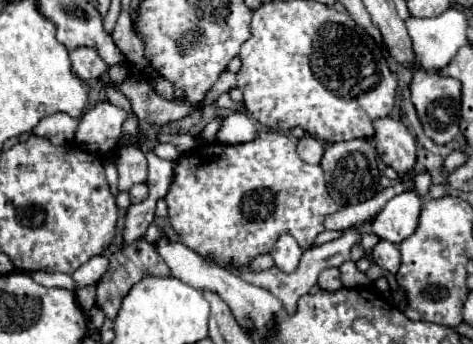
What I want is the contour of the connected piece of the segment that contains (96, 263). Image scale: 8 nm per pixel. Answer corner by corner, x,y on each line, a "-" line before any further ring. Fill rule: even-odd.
93,257
91,261
87,261
85,265
81,265
75,273
73,279
77,283
77,287
85,287
85,285
97,285
97,281
103,277
103,269
105,269
105,257

